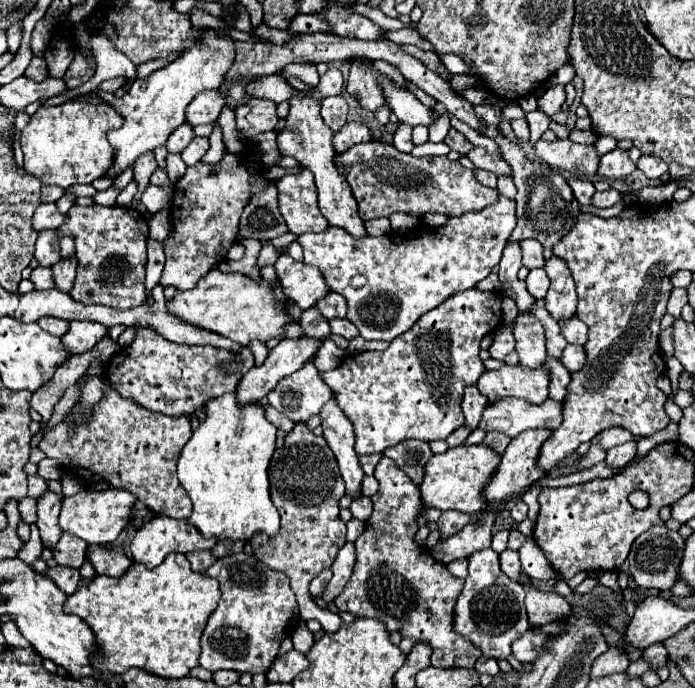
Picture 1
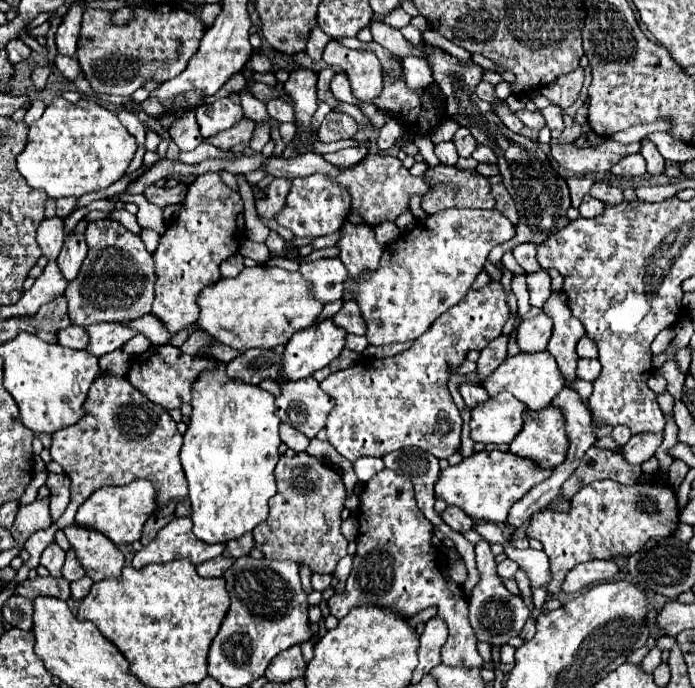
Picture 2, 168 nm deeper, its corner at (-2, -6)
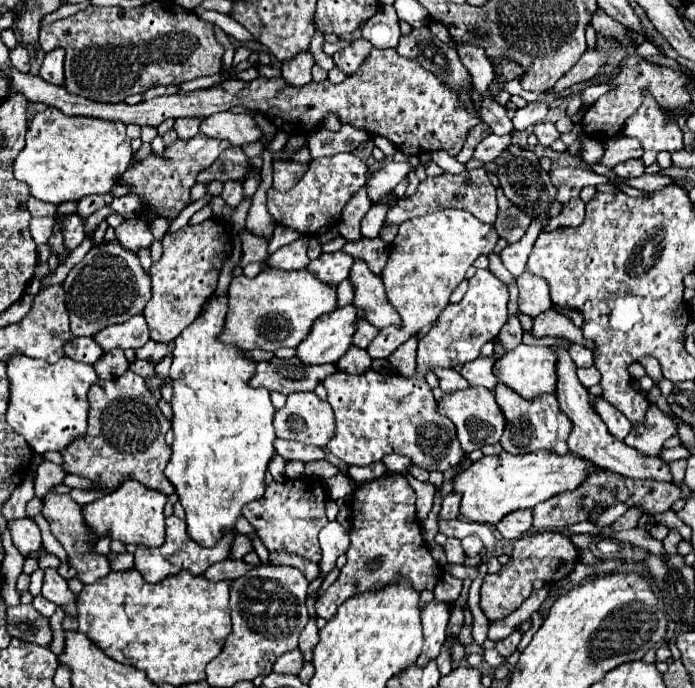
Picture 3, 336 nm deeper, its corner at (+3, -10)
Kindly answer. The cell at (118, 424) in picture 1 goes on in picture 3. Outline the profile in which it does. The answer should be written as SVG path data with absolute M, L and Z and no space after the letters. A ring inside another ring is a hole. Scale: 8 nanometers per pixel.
M133 371L123 373L117 379L99 379L89 389L89 423L87 433L69 443L63 455L63 471L93 481L93 489L109 491L117 489L125 479L135 479L149 489L175 493L175 487L165 477L165 467L171 459L171 447L165 443L165 433L171 423L157 407L157 399L151 391L145 395L145 379Z

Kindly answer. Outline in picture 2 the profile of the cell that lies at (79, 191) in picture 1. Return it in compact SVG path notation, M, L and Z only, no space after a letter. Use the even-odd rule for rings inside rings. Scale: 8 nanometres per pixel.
M125 192L116 194L109 198L110 200L118 199L121 203L132 202L138 206L138 214L136 216L138 224L142 229L152 229L161 236L166 232L167 227L163 224L163 210L158 206L150 203L144 194L130 195Z

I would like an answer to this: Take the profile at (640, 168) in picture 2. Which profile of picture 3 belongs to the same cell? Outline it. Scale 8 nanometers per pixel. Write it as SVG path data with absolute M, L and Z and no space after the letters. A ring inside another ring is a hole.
M629 159L629 161L619 163L613 171L615 171L619 177L639 177L639 175L645 173L645 167L643 167L641 159Z

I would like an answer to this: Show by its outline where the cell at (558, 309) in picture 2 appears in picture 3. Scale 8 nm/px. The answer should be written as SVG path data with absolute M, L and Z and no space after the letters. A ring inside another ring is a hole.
M555 345L555 355L557 355L557 401L561 411L571 419L573 423L573 431L569 435L569 451L579 455L585 461L591 461L593 465L601 467L601 469L609 469L615 473L621 473L625 477L631 479L659 479L659 481L671 481L671 473L665 461L661 461L659 457L651 459L647 455L639 455L639 451L627 447L623 441L615 439L607 427L603 427L603 419L599 419L599 415L591 409L589 405L589 393L587 389L579 383L577 379L577 365L573 363L573 359L569 357L567 347L563 345Z

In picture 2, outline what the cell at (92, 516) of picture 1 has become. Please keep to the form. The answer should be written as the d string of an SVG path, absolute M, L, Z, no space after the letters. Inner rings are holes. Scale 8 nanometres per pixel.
M138 479L138 481L132 481L130 485L122 485L122 487L98 489L92 497L88 497L80 505L80 509L76 513L76 523L104 533L116 545L128 545L142 537L144 523L148 521L150 515L156 513L156 509L158 509L158 491L154 491L150 481Z

